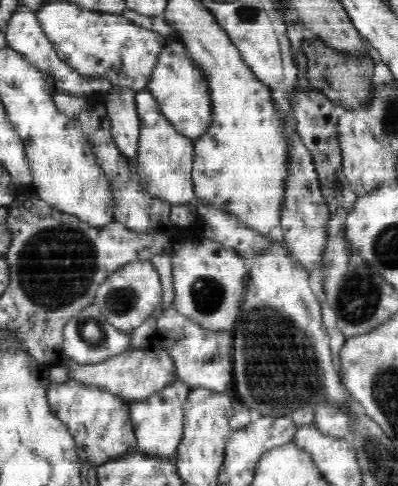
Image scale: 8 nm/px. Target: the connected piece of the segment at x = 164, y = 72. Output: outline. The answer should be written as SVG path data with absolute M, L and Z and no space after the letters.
M178 41L160 49L146 89L156 99L157 107L167 121L183 135L194 140L208 126L210 101L205 80Z

